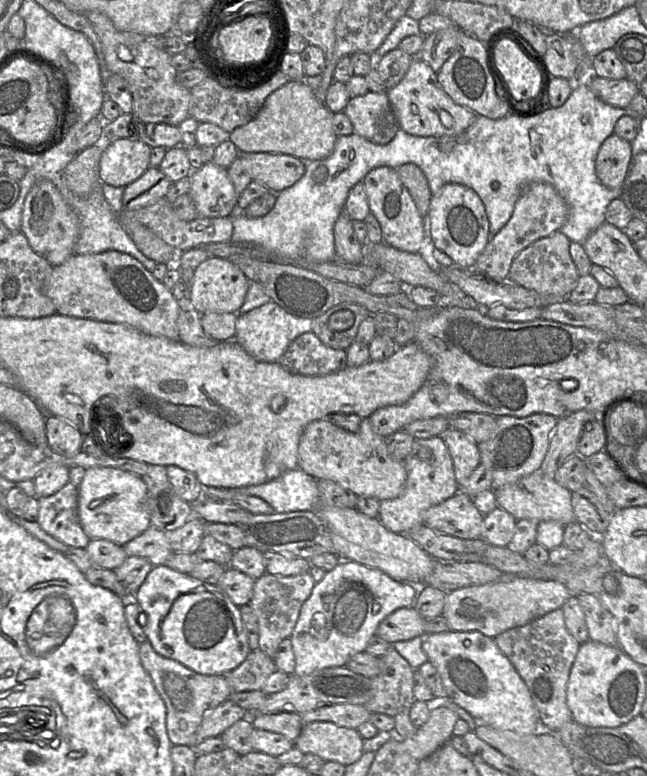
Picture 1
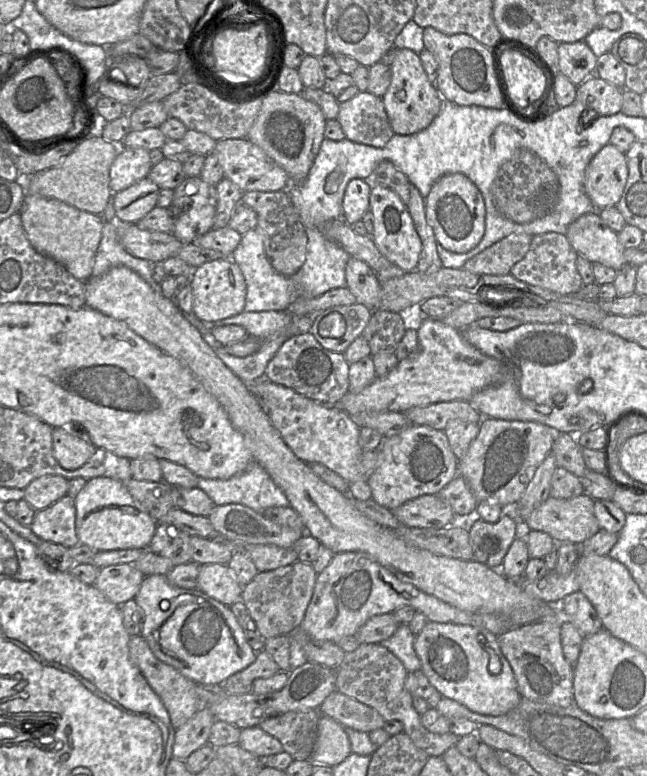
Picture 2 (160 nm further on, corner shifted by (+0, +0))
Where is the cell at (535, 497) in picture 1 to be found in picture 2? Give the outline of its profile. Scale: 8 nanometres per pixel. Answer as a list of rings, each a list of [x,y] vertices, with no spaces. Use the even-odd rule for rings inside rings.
[[[587,493],[569,499],[550,496],[521,523],[525,530],[548,533],[557,543],[569,542],[582,545],[600,530],[594,515],[594,502],[595,500]]]

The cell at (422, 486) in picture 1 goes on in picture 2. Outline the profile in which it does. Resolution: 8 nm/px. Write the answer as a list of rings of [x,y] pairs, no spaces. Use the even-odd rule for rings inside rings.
[[[413,424],[396,435],[384,437],[378,450],[378,466],[365,482],[371,488],[372,499],[389,510],[423,495],[436,495],[458,475],[459,460],[443,430]]]

